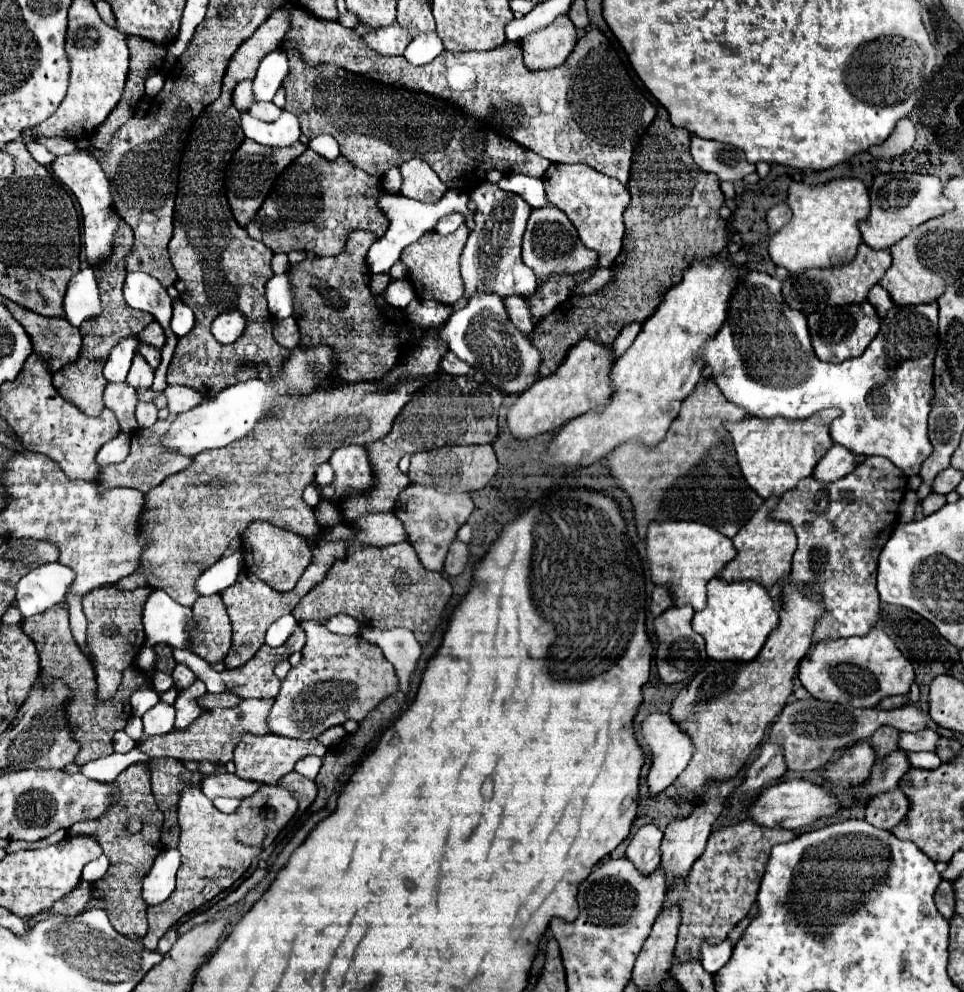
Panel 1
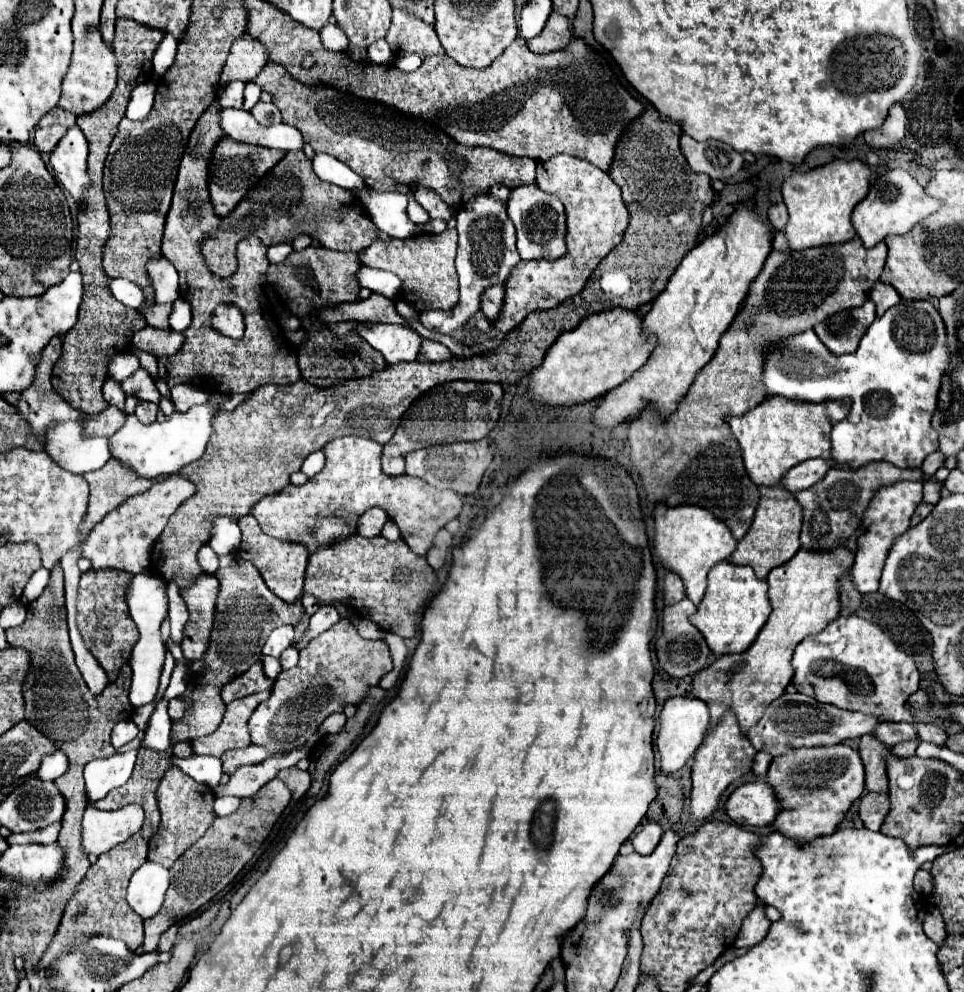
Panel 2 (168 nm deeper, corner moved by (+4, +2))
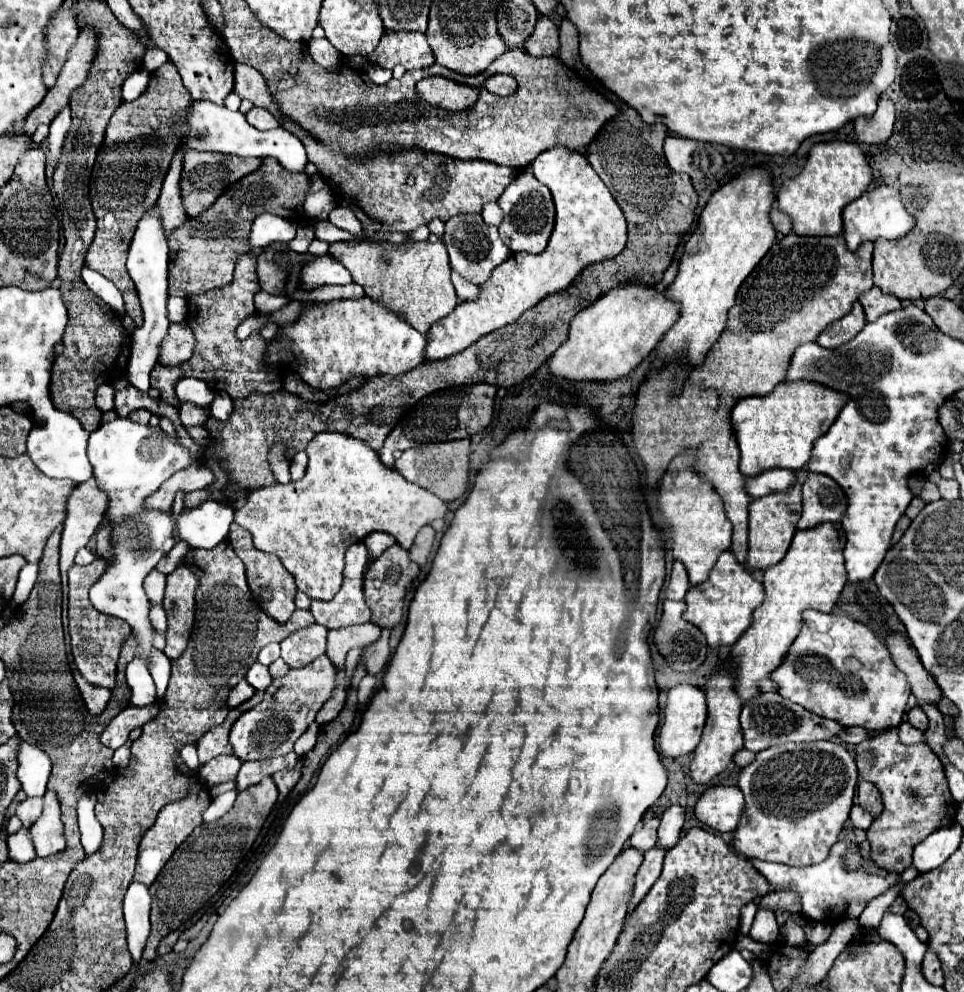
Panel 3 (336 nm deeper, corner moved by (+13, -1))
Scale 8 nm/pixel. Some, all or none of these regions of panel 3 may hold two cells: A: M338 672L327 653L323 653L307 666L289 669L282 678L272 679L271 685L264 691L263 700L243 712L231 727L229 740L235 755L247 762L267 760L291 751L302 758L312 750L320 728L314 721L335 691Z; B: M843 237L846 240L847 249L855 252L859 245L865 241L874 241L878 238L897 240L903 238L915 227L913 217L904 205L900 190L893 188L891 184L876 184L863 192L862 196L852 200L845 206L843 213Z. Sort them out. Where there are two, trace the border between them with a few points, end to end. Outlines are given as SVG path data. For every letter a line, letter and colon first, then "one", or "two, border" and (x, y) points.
A: two, border (313, 723), (294, 742), (294, 750)
B: one

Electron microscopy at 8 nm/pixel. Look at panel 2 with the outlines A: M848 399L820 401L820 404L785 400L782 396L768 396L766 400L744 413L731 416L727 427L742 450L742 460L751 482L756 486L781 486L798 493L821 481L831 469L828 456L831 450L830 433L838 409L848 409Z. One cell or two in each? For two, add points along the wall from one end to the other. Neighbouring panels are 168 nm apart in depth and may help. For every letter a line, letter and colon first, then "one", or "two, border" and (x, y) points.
A: two, border (827, 457), (808, 458), (792, 466), (779, 479), (779, 485)

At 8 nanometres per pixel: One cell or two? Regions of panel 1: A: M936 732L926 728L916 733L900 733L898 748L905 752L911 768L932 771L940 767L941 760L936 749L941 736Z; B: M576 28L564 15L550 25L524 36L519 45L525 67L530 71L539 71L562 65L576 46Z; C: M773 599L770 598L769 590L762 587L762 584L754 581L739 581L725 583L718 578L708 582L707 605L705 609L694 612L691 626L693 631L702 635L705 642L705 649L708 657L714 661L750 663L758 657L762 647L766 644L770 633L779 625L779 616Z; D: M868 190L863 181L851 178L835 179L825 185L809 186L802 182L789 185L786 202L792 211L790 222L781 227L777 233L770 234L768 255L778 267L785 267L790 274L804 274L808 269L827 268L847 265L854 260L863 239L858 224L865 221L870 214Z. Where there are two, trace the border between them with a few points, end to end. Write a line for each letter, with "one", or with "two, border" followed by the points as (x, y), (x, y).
A: two, border (905, 752), (907, 750), (935, 752)
B: one
C: one
D: one

